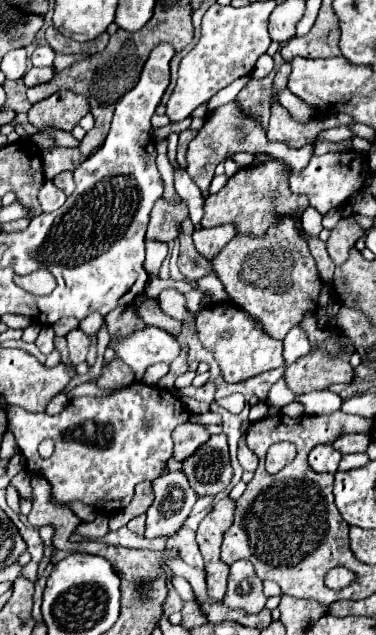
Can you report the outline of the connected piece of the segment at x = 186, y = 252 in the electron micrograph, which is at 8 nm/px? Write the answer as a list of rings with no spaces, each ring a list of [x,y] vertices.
[[[180,234],[180,258],[178,258],[178,268],[180,272],[186,276],[186,280],[198,282],[200,278],[214,274],[212,270],[212,262],[208,262],[204,256],[200,256],[194,248],[194,244],[190,242],[188,236]]]

